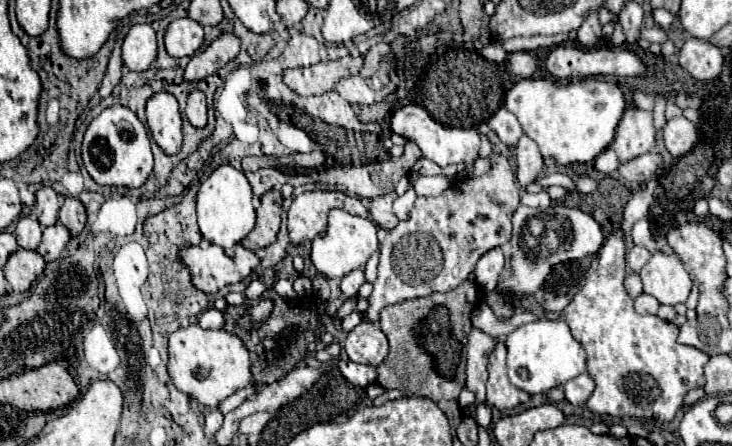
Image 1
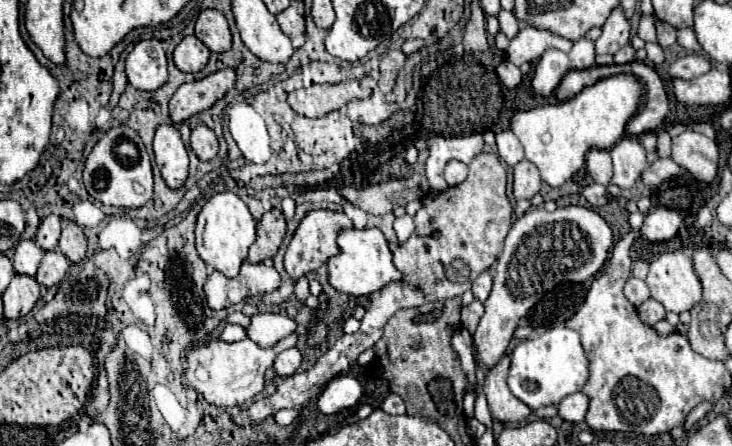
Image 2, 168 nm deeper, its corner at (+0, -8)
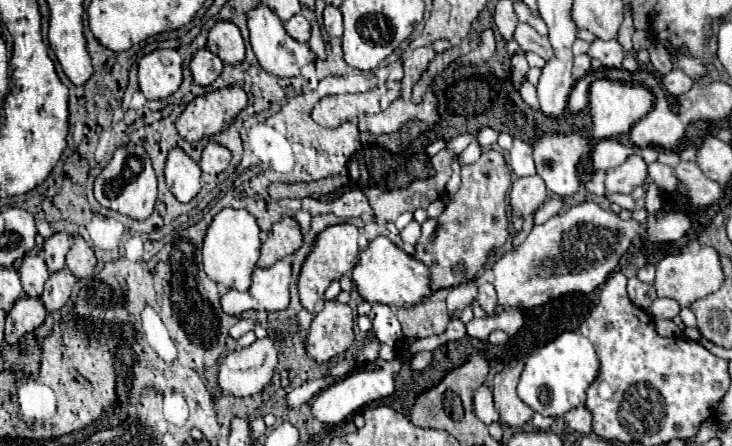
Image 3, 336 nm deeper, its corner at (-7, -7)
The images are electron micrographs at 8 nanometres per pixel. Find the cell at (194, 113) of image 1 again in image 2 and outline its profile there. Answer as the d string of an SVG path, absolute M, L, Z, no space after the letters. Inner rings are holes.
M197 123L191 131L191 149L203 161L215 157L217 149L219 149L219 143L217 143L217 137L215 137L213 129L209 129L205 123Z

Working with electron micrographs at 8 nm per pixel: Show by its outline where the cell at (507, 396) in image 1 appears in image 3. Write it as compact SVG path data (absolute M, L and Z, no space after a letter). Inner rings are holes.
M516 362L508 368L504 368L494 378L492 394L494 394L494 406L500 412L500 422L508 424L510 428L520 428L526 422L532 420L532 410L524 406L524 402L516 394L516 384L520 378L520 372L524 368L524 362Z

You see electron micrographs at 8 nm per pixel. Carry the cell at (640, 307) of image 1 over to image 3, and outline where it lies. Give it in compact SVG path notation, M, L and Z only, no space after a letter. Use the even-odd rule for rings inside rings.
M658 298L652 302L652 306L646 310L654 320L660 320L660 318L674 318L678 316L680 312L680 304L676 300L670 300L670 298Z

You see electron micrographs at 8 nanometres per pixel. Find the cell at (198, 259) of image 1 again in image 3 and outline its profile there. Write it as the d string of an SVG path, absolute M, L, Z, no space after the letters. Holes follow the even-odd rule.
M276 262L272 268L256 268L252 276L252 286L248 292L230 290L222 296L222 308L230 316L240 316L248 310L278 312L286 310L290 304L290 278L292 264Z

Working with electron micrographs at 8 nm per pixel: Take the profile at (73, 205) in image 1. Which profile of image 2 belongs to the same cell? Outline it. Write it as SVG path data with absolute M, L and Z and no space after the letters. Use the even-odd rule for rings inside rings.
M65 219L63 227L61 227L61 239L59 239L59 251L71 261L71 263L79 263L85 257L87 251L87 239L83 229L75 223Z

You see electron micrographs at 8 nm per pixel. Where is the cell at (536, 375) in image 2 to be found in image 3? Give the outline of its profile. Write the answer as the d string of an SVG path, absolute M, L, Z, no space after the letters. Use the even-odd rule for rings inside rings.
M564 332L546 346L535 349L525 360L518 382L518 396L534 412L550 418L562 418L568 410L586 402L586 390L598 376L598 358L594 346L580 332Z

